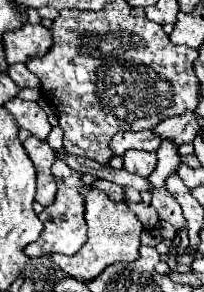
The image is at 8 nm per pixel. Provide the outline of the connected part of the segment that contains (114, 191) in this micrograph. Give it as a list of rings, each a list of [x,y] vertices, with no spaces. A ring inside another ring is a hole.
[[[95,181],[93,187],[101,187],[101,189],[105,189],[107,195],[113,197],[113,199],[125,199],[125,195],[123,195],[123,187],[119,187],[119,185],[111,183],[111,181]]]

